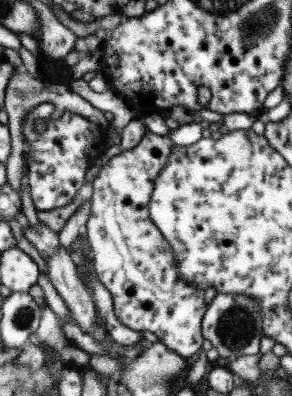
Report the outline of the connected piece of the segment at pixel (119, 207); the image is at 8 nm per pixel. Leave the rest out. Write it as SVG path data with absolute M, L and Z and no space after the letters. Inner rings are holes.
M147 130L137 146L121 151L109 159L91 182L94 194L90 198L90 215L85 231L91 246L94 273L104 288L111 293L112 309L118 322L131 330L149 330L156 334L165 346L182 357L189 357L201 349L203 344L201 324L208 305L205 303L203 290L197 290L197 286L191 286L183 278L179 278L175 266L175 252L171 250L171 244L165 242L166 238L153 222L149 212L155 181L164 170L174 145L169 135L157 135Z

